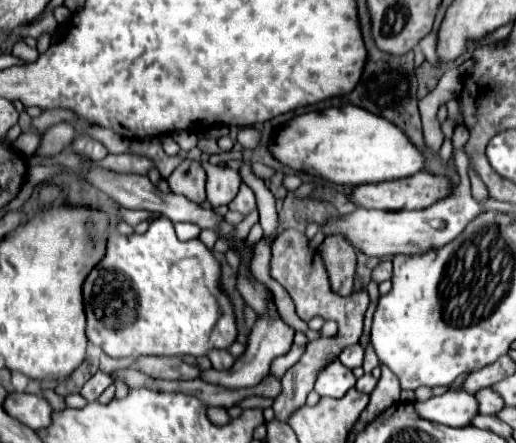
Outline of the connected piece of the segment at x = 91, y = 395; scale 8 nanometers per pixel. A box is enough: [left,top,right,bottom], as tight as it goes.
[81,371,113,401]

